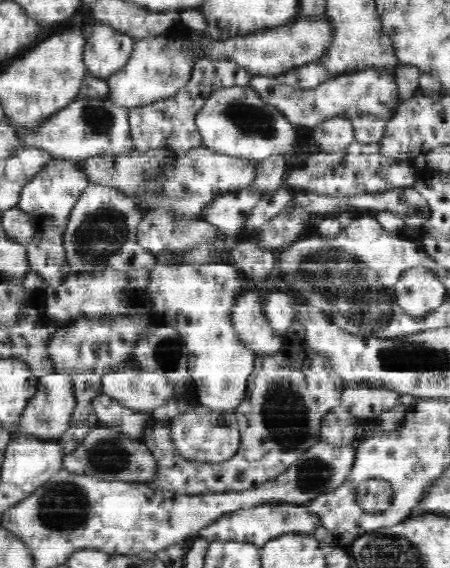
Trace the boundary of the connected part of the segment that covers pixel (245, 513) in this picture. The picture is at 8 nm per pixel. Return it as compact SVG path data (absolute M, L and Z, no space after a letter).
M262 504L256 508L242 509L231 513L226 513L220 518L211 522L208 526L199 530L198 536L208 542L226 542L233 539L234 542L252 542L255 545L262 546L270 539L286 534L288 532L302 532L302 534L312 534L314 538L322 544L334 542L330 531L321 522L316 520L312 512L307 512L306 508L298 508L292 504Z

